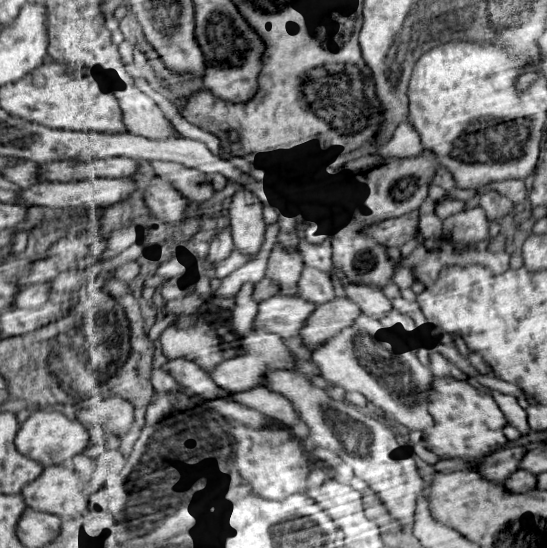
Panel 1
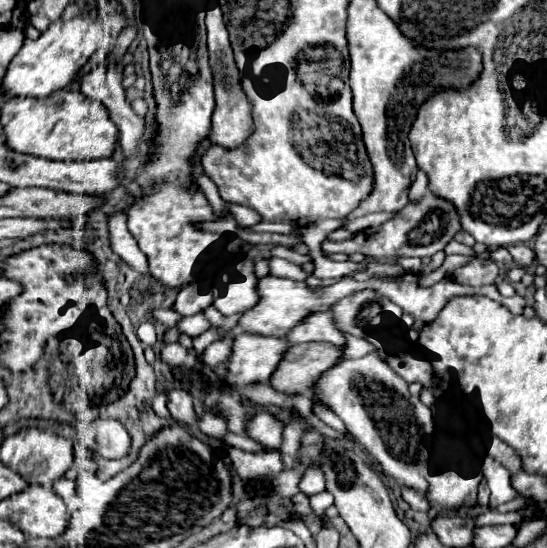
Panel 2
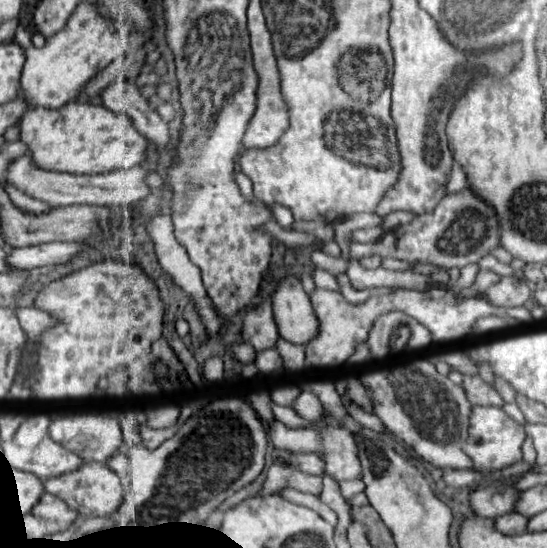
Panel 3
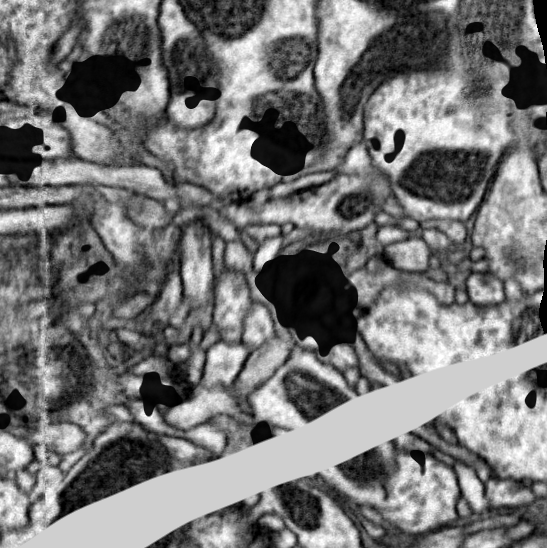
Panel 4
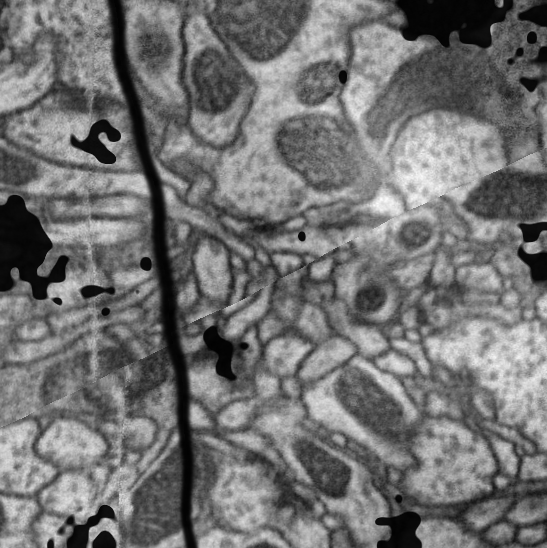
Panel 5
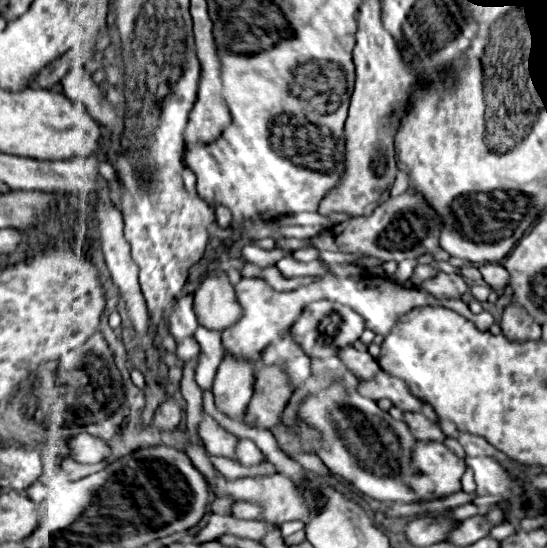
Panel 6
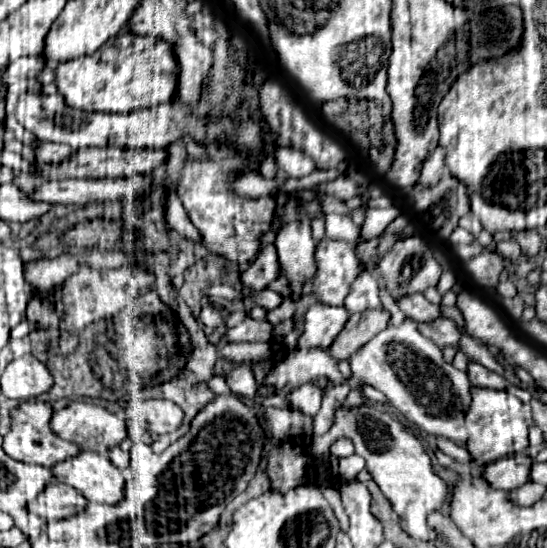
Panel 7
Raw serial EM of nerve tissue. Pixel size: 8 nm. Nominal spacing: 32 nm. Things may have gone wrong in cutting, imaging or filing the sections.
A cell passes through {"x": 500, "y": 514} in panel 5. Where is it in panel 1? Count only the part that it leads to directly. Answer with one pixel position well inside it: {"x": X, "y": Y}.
{"x": 505, "y": 462}

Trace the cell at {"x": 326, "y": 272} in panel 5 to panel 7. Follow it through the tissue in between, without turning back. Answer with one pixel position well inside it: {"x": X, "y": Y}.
{"x": 376, "y": 222}

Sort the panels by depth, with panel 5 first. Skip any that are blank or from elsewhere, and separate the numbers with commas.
5, 1, 4, 7, 2, 3, 6

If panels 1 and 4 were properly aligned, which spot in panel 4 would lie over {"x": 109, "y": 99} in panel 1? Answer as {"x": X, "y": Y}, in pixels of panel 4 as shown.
{"x": 63, "y": 131}

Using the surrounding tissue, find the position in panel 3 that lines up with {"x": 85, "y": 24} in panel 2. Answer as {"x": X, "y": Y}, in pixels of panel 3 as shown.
{"x": 96, "y": 33}

